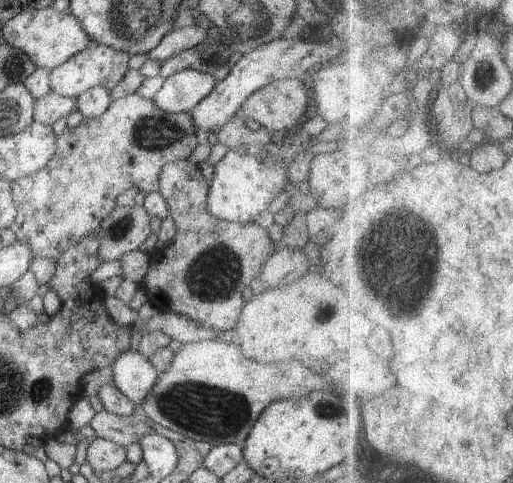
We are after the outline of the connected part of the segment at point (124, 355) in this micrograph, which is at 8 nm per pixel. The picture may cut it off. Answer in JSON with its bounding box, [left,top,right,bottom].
[110,350,159,408]

